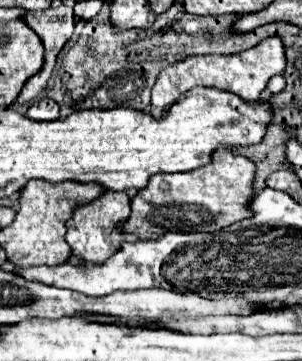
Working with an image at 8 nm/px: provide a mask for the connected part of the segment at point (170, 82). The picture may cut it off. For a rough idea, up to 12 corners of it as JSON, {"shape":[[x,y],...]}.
{"shape":[[279,37],[235,55],[169,65],[151,95],[161,117],[195,85],[259,101],[285,69]]}

